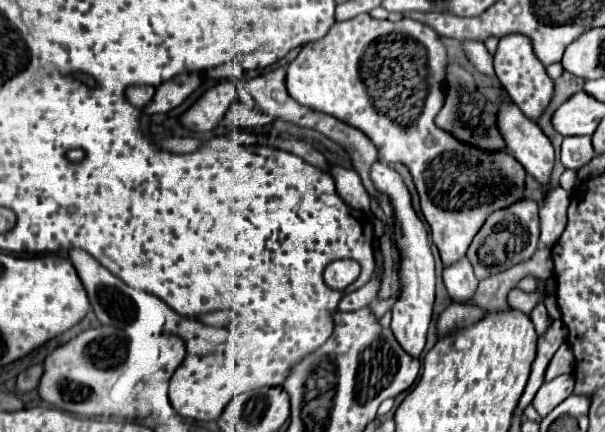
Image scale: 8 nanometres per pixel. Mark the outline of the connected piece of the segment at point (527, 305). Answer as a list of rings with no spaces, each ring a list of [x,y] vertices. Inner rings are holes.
[[[514,288],[508,294],[508,306],[514,308],[514,310],[520,310],[524,314],[528,314],[540,300],[542,300],[542,292],[540,290],[534,290],[532,294],[526,294],[520,288]]]

